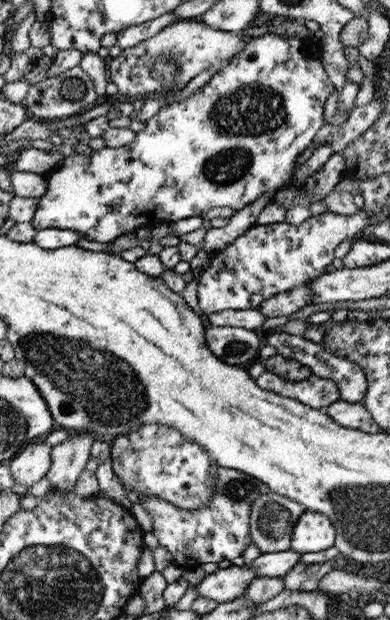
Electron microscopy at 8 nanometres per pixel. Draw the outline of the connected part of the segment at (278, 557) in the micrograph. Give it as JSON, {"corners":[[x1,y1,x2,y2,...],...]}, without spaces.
{"corners":[[290,548,284,552,264,553,246,566,255,572,256,577,282,577,299,561,300,555]]}

